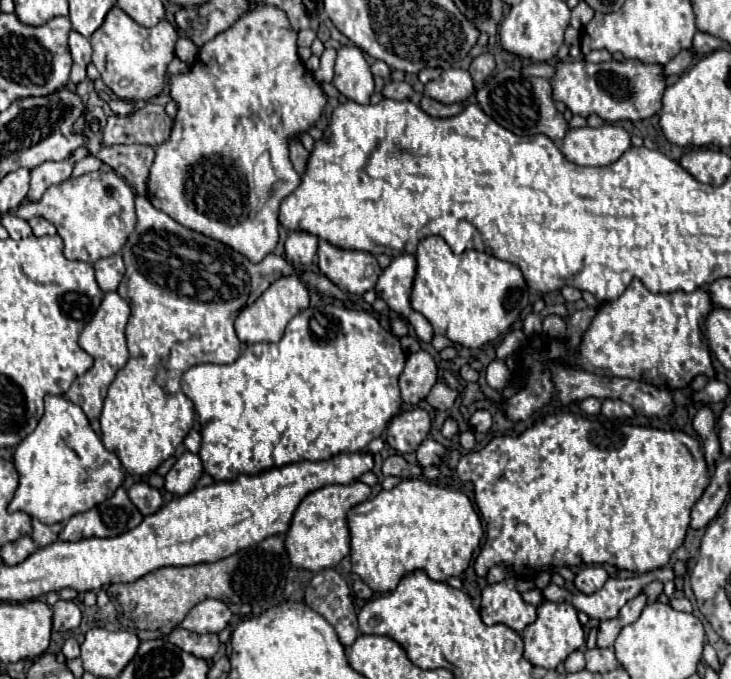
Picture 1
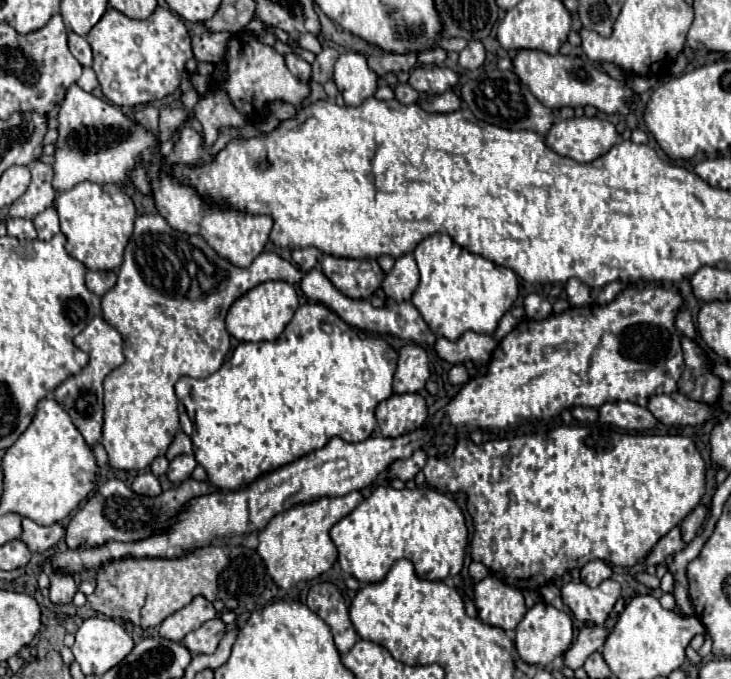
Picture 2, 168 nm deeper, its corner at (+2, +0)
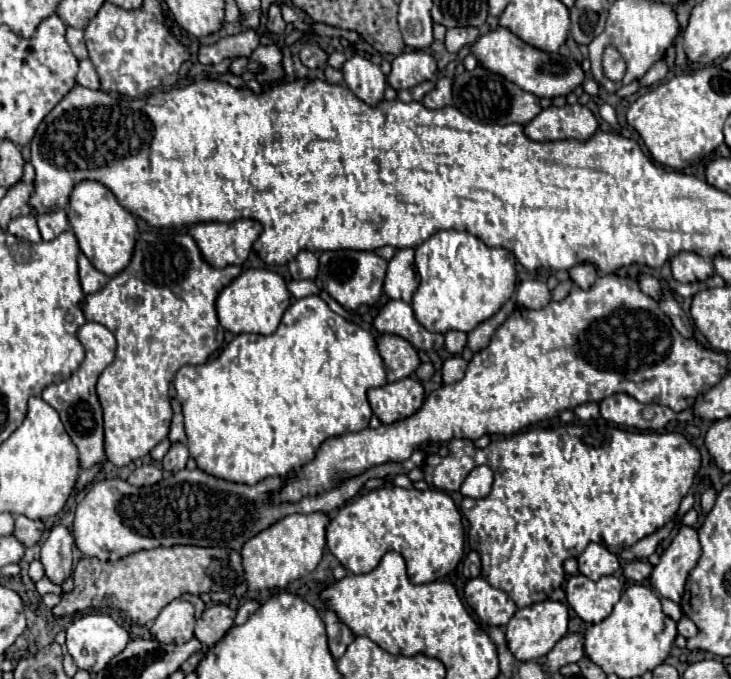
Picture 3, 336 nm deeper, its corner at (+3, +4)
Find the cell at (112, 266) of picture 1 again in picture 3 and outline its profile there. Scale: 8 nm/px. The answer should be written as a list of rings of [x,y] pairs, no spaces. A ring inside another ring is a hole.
[[[80,251],[80,255],[78,255],[78,275],[80,275],[82,291],[84,291],[86,295],[100,291],[100,287],[104,287],[104,283],[108,283],[108,277],[106,277],[104,273],[96,271],[82,251]]]

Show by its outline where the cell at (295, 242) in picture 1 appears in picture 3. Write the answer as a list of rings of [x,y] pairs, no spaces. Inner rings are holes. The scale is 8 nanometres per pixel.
[[[300,251],[296,259],[288,263],[292,279],[314,279],[318,271],[318,257],[312,251]]]

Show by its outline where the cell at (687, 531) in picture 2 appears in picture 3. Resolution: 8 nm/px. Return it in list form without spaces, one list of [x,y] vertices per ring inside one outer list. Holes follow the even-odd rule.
[[[682,525],[678,535],[672,539],[670,547],[662,553],[660,563],[652,567],[652,575],[650,575],[652,589],[658,595],[678,603],[684,591],[686,577],[698,563],[700,553],[702,549],[696,531],[692,527]]]

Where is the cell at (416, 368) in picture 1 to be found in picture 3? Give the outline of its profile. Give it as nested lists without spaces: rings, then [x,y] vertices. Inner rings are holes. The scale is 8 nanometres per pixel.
[[[380,335],[376,339],[376,345],[380,357],[384,359],[386,375],[390,383],[402,377],[410,377],[420,365],[416,349],[406,339],[400,339],[398,335]]]

